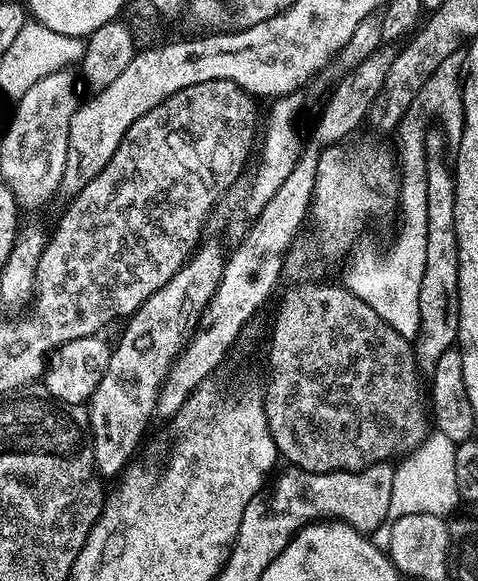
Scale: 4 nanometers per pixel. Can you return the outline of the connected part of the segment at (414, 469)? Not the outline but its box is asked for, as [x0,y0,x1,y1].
[389,430,461,520]

